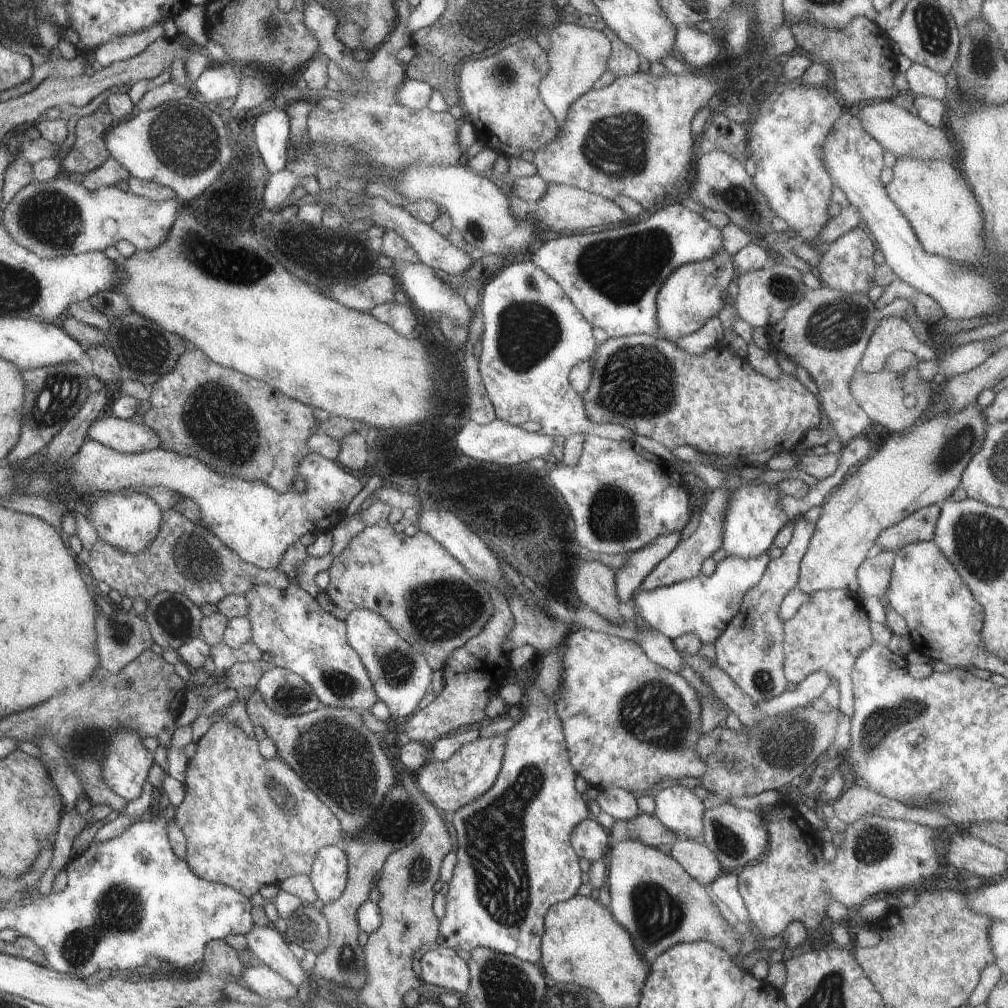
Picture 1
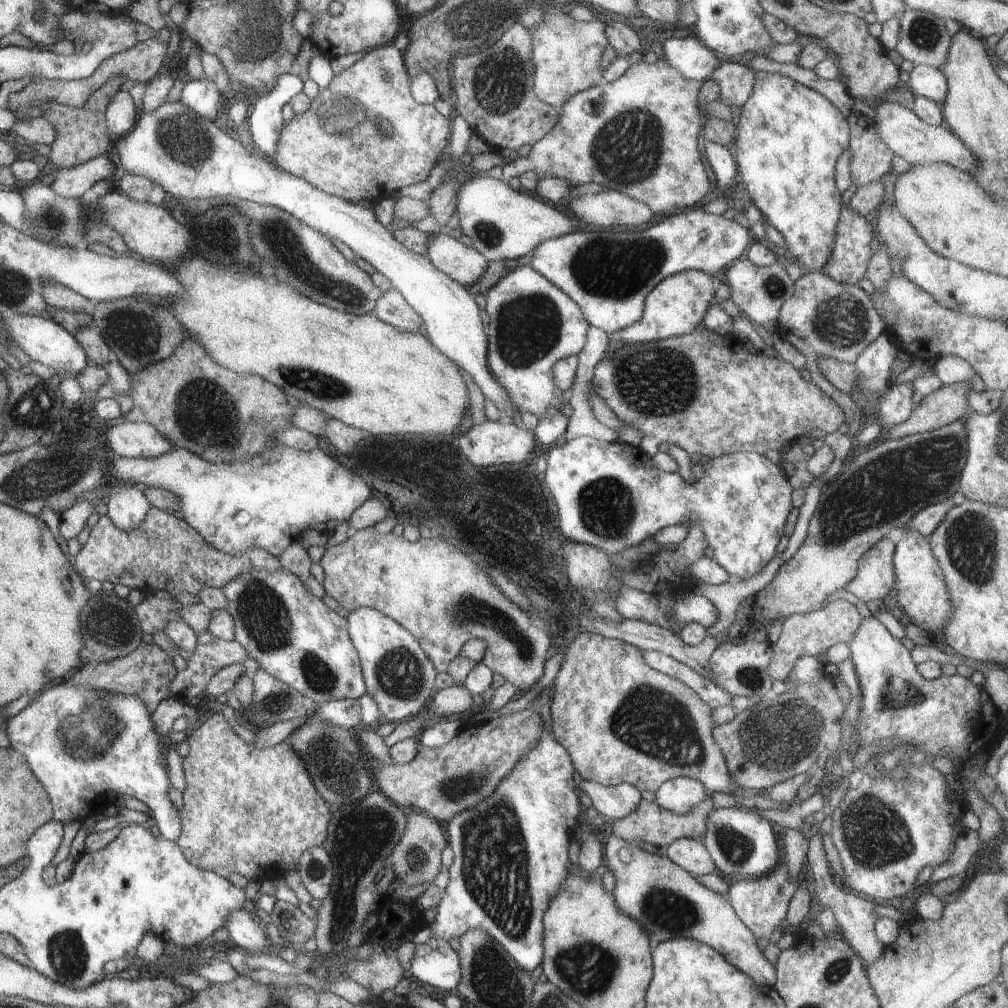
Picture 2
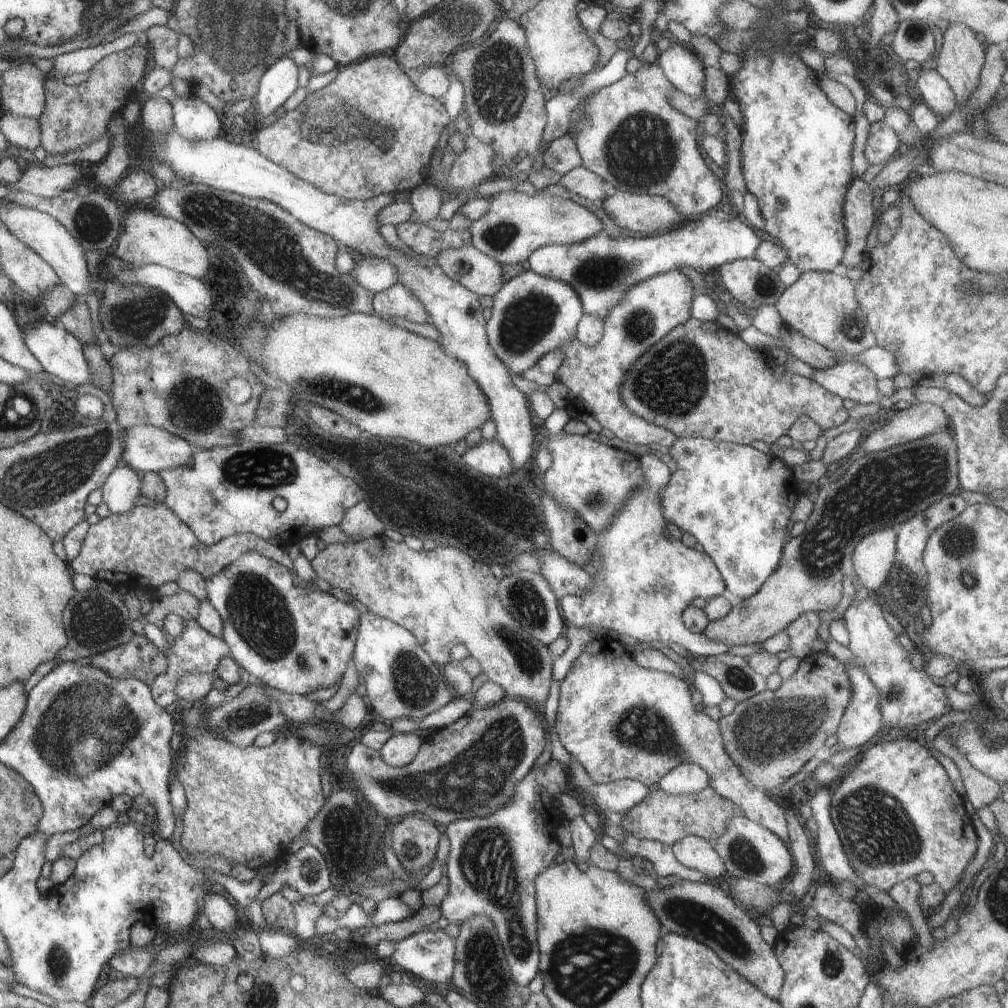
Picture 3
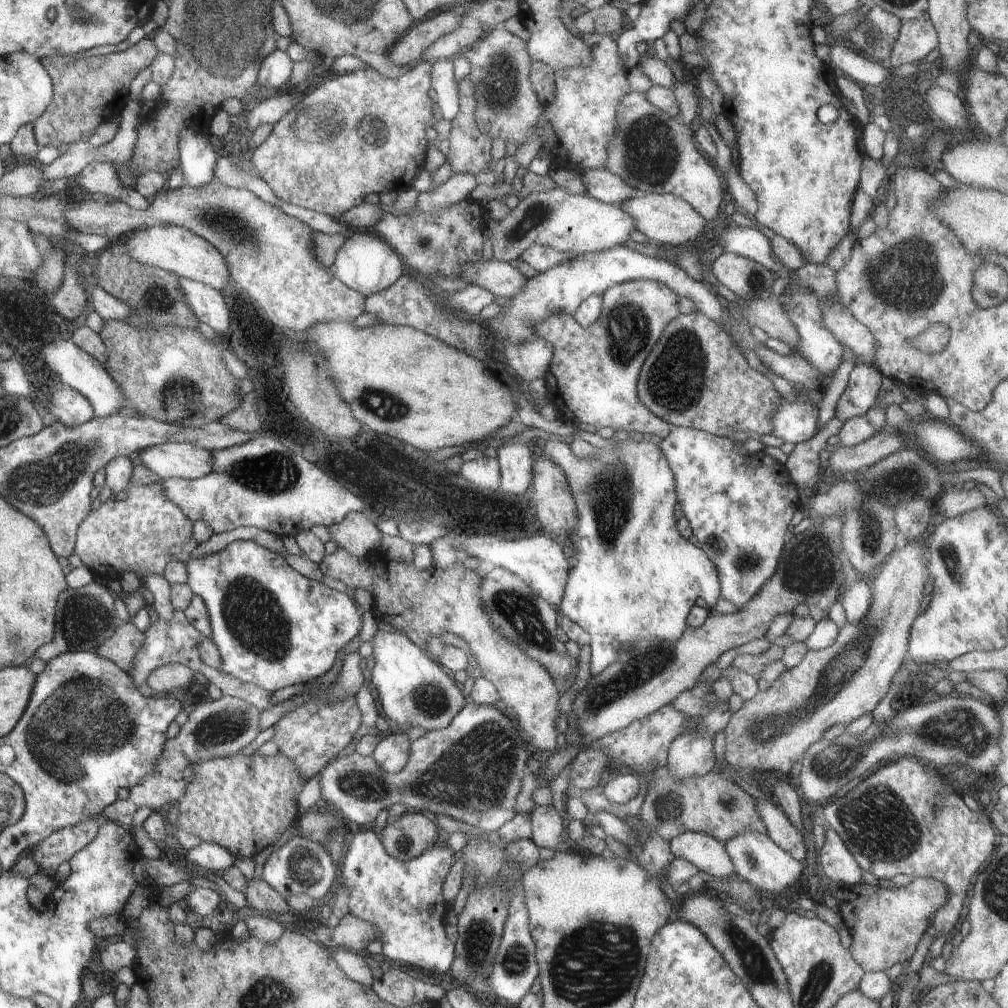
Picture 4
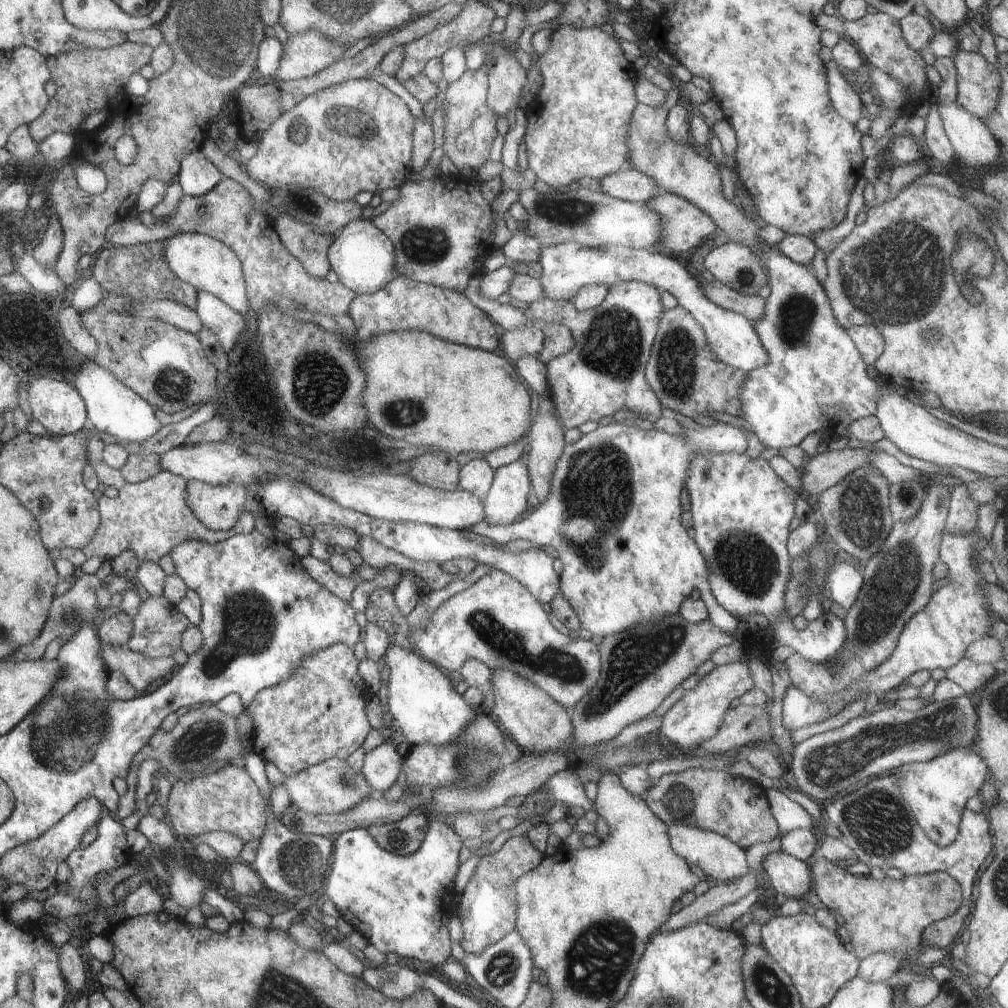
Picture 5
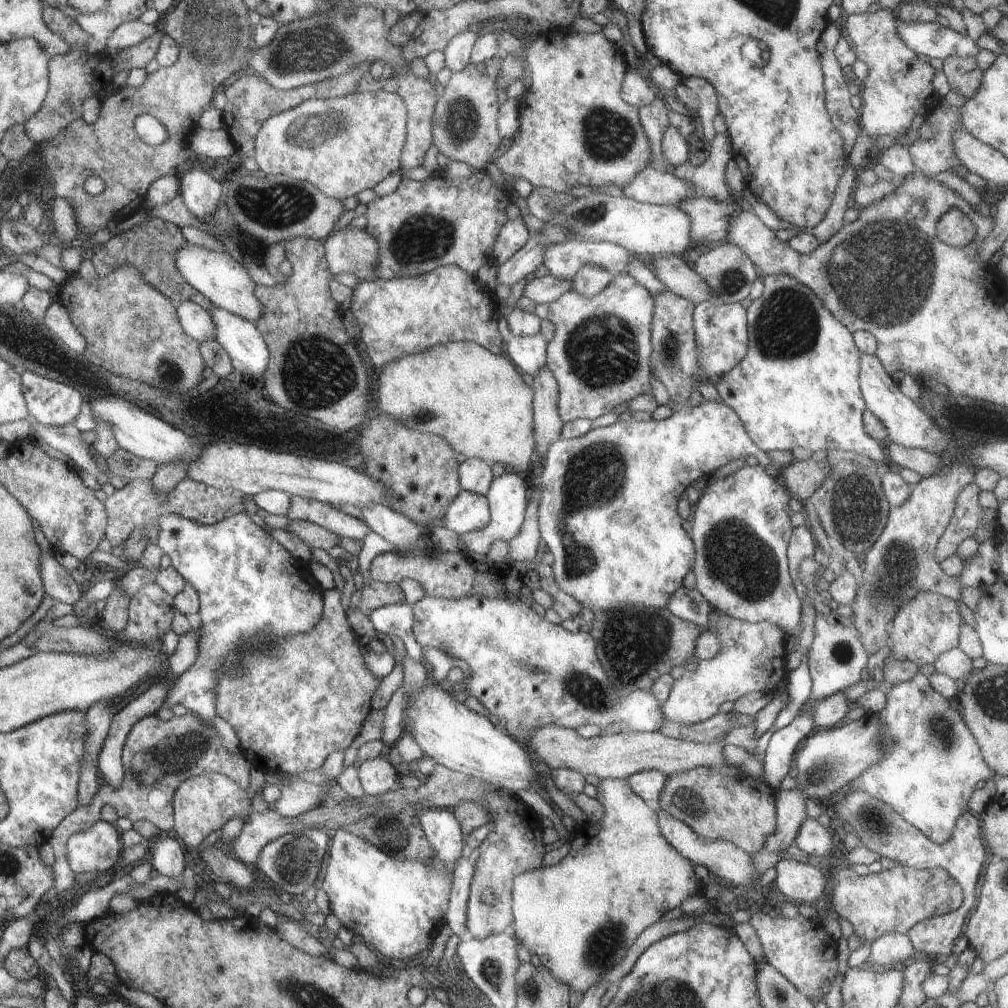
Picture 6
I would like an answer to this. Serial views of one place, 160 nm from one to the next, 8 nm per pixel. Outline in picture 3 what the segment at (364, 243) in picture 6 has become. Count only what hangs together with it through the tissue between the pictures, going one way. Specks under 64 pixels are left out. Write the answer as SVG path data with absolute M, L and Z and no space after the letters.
M360 255L360 260L354 262L353 269L348 274L350 274L362 288L373 293L378 293L387 290L390 286L399 282L400 278L398 278L398 272L396 272L396 268L394 268L388 260L380 260L380 258L370 258L370 256Z

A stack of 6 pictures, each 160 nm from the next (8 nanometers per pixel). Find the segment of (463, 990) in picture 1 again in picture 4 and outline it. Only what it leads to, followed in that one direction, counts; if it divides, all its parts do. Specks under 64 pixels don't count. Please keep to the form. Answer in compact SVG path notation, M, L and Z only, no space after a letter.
M368 827L352 829L349 847L341 864L340 883L345 884L350 891L349 912L379 926L381 930L379 941L383 946L382 956L422 970L449 972L455 954L454 944L444 934L444 916L447 916L450 904L443 897L442 887L454 862L454 853L448 848L447 842L444 846L430 847L419 857L402 862L385 850L384 843L376 836L374 830L368 830Z

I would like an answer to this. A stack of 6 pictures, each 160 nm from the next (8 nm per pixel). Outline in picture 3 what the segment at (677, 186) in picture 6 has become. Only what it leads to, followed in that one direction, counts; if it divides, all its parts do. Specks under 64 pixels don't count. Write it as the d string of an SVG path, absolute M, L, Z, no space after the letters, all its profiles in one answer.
M583 167L574 168L560 178L562 187L596 204L600 204L608 198L604 188L605 182L606 180Z

